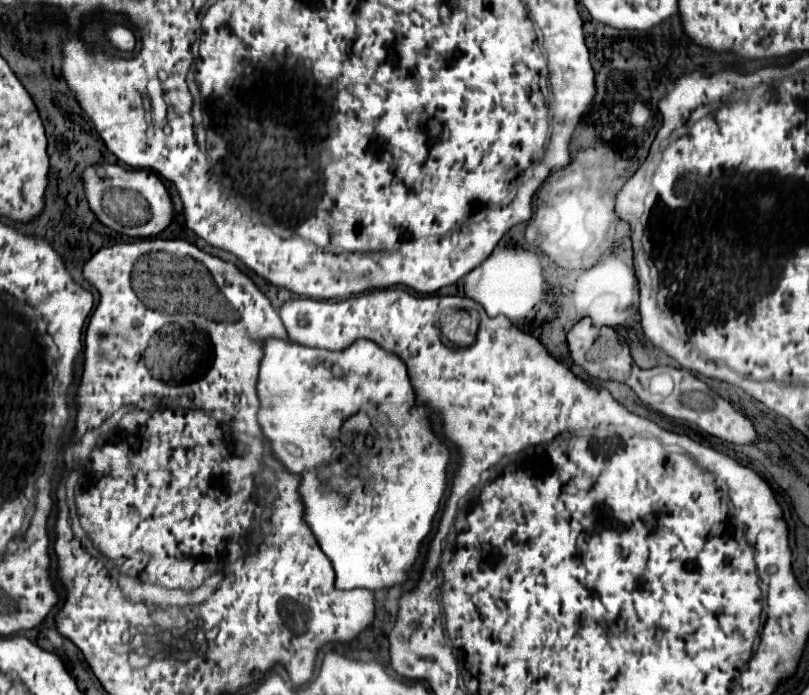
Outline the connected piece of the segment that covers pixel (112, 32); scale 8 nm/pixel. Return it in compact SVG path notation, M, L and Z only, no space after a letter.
M112 26L108 30L108 40L118 48L118 50L132 50L136 44L134 32L126 26Z

